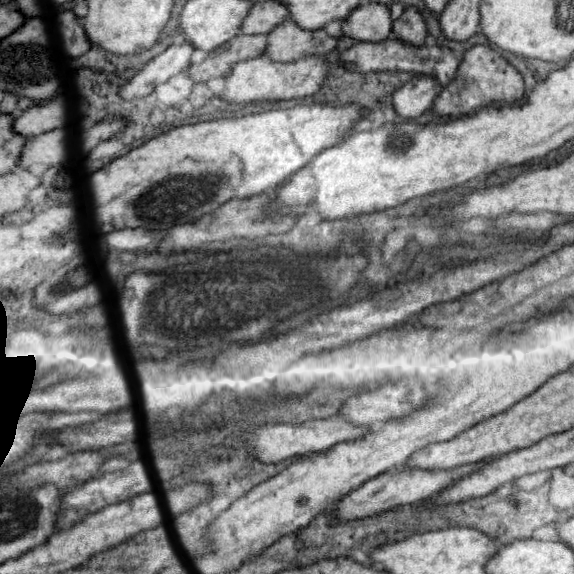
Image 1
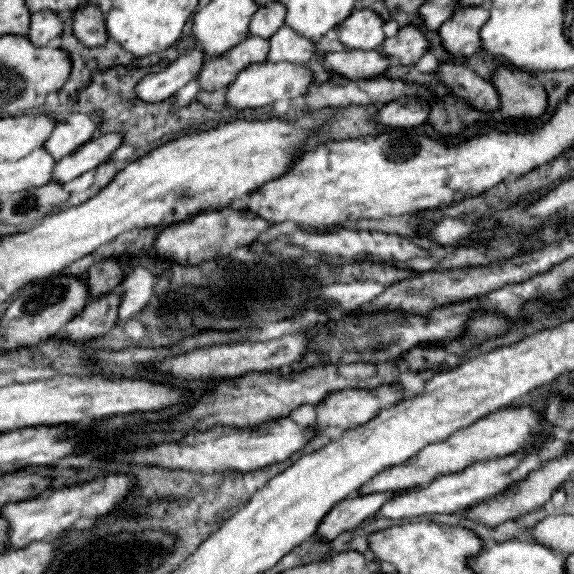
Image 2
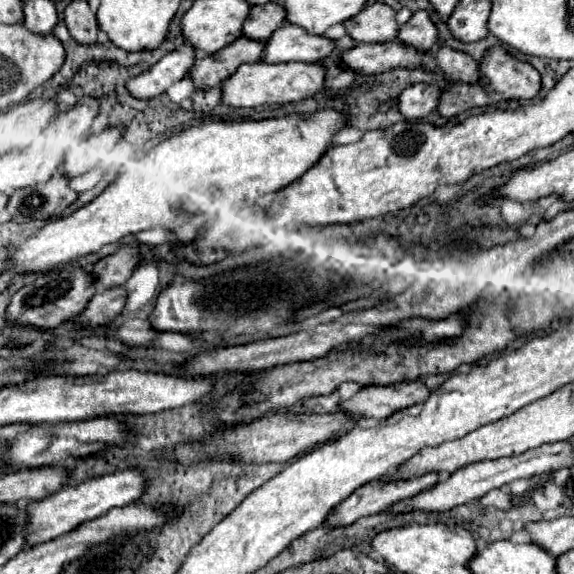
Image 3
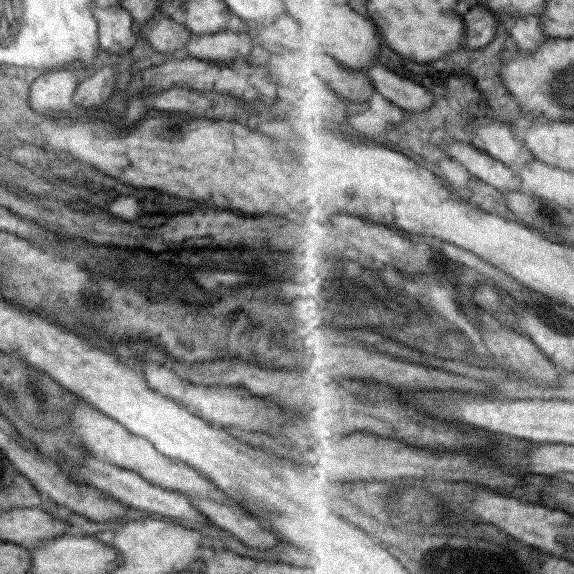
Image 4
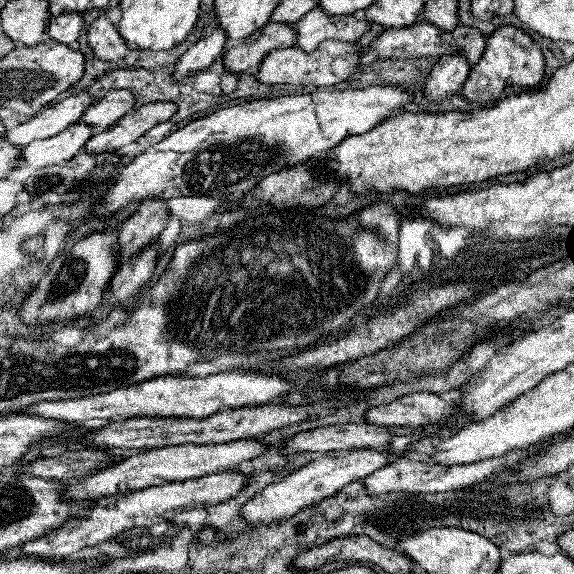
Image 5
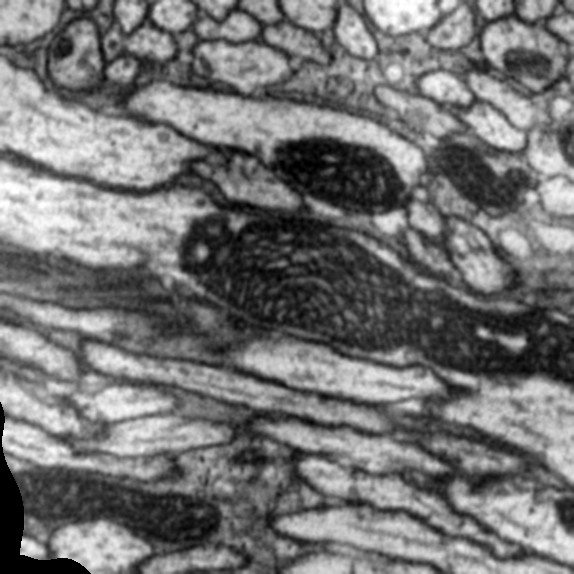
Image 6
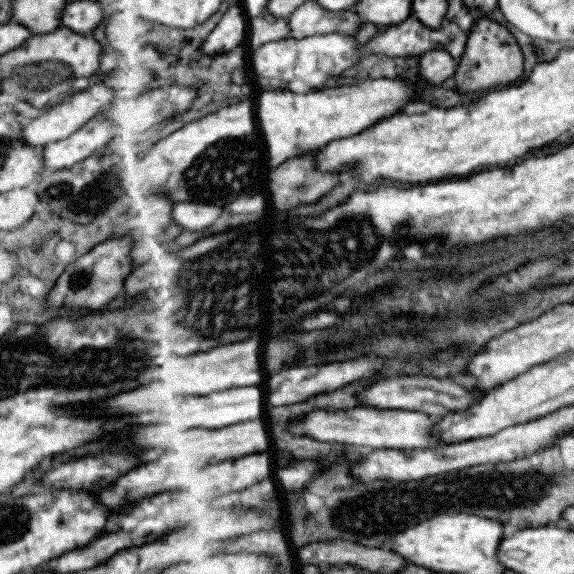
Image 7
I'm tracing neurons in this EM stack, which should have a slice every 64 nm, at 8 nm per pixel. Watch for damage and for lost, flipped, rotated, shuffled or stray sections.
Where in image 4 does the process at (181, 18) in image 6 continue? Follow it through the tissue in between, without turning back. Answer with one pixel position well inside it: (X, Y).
(205, 14)

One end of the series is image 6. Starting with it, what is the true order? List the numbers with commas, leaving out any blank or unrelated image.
6, 7, 5, 1, 3, 2, 4

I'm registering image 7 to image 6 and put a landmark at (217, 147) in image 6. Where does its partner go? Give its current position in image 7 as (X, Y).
(342, 139)

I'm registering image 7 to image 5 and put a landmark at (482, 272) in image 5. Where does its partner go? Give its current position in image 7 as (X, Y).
(470, 259)

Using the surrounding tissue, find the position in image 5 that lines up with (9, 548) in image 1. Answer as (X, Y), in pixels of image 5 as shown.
(4, 536)

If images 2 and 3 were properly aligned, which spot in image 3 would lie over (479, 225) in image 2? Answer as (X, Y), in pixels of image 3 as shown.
(471, 211)

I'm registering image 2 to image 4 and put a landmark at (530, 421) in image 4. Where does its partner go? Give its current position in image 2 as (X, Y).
(62, 403)

